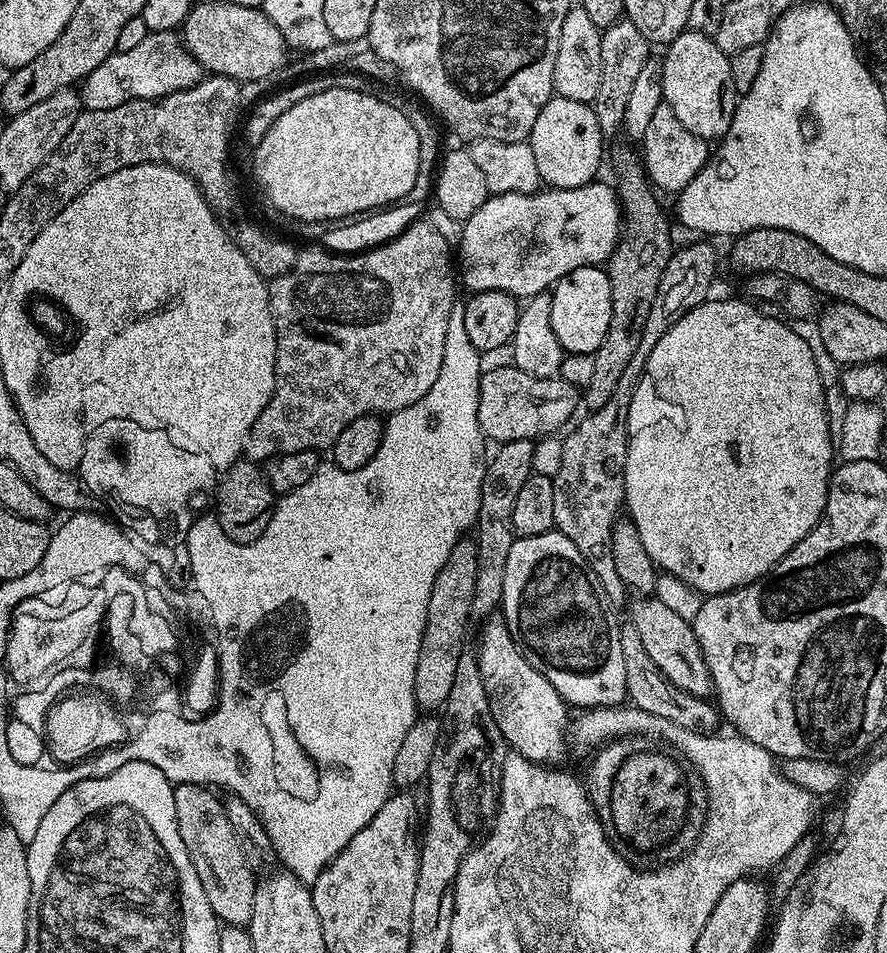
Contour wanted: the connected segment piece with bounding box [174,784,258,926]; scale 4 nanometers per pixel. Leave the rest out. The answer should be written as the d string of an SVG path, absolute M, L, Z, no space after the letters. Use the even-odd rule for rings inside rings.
M202 784L175 785L174 814L178 814L178 834L182 834L182 842L186 842L190 862L194 870L198 870L202 890L206 890L206 902L210 902L210 910L214 910L217 921L246 926L254 910L258 880L238 847L238 838L234 838L234 829L226 818L224 800L215 794L211 787Z

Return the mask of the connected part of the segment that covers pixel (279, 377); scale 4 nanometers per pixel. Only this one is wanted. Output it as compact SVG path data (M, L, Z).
M417 218L403 231L397 234L396 237L389 240L388 243L377 244L375 248L369 248L368 251L362 251L353 255L333 254L331 251L321 250L319 247L308 248L299 253L296 257L296 264L286 274L275 277L268 284L268 297L270 298L270 310L274 318L274 326L276 327L276 385L274 386L274 394L270 398L270 402L266 406L266 410L262 410L262 414L258 414L258 422L254 422L254 426L250 430L250 434L244 443L244 456L253 462L266 462L275 456L282 454L298 454L299 452L316 452L324 448L331 449L332 443L338 438L338 434L342 434L342 430L346 430L346 426L350 426L350 422L354 422L354 418L359 416L371 416L373 414L391 414L402 410L406 406L410 406L414 402L418 402L418 398L422 398L422 394L426 394L426 390L430 390L430 386L434 386L434 381L438 379L438 370L442 370L442 350L446 350L446 326L450 322L450 310L458 302L456 296L456 284L458 288L458 280L452 277L452 268L454 272L454 256L448 253L450 241L442 238L434 226L428 224L427 219Z

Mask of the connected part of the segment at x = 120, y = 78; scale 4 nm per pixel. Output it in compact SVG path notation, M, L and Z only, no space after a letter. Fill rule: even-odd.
M149 32L138 46L131 50L115 51L98 70L84 77L78 91L83 107L87 110L110 110L114 106L122 106L131 100L158 100L183 88L192 88L202 78L202 69L198 61L188 53L183 39L176 32Z

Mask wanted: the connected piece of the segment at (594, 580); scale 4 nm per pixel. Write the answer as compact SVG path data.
M555 530L517 538L506 558L502 594L502 615L516 645L524 651L530 666L558 690L563 700L572 706L577 704L580 710L615 708L625 703L628 684L630 688L630 665L622 658L617 613L610 606L610 598L606 598L606 590L602 590L602 582L598 582L598 574L590 570L586 558L578 554L578 546L570 538Z

